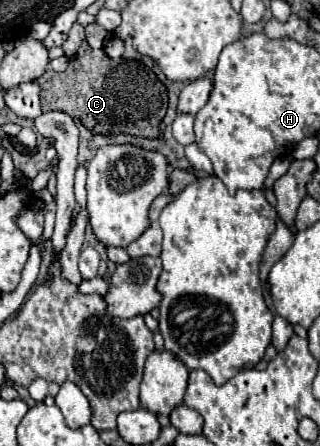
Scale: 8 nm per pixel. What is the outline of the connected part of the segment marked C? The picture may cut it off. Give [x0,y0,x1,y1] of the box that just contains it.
[37,41,167,139]

